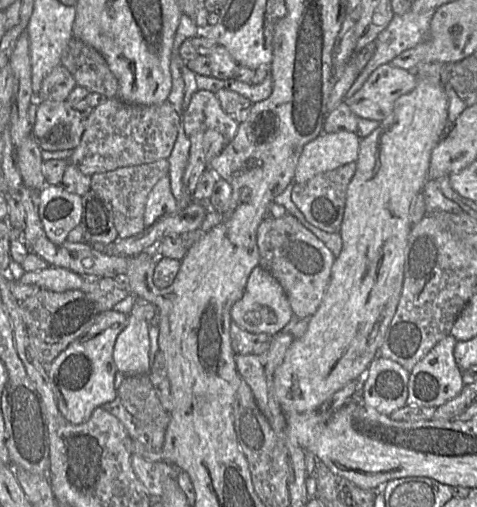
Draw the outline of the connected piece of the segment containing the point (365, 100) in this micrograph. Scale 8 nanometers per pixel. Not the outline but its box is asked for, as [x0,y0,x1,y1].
[344,63,416,122]

